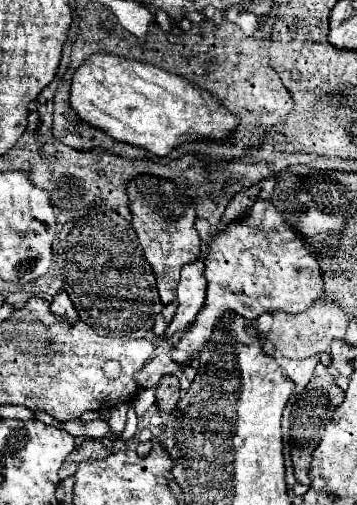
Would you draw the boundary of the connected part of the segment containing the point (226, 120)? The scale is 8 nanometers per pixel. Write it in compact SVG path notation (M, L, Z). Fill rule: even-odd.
M93 54L77 68L71 82L69 100L83 122L107 132L115 140L141 146L157 156L167 156L175 146L187 142L189 138L225 138L237 126L237 116L221 108L221 104L217 104L215 96L211 96L209 92L197 90L181 76L175 76L161 68L135 60L123 60L113 54Z

